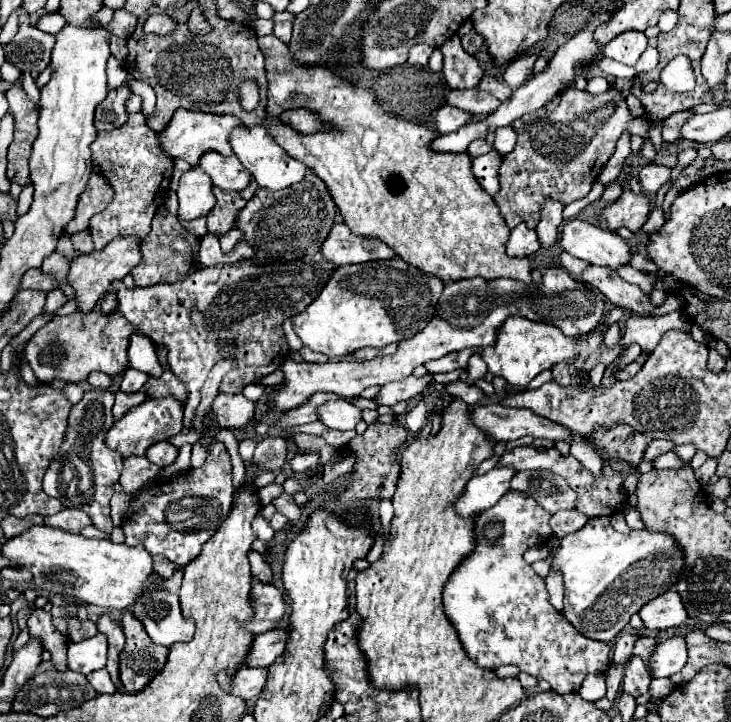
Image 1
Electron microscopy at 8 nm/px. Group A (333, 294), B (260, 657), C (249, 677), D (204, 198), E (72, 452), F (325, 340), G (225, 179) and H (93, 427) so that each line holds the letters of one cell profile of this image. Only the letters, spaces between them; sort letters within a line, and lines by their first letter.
A F
B
C
D
E H
G

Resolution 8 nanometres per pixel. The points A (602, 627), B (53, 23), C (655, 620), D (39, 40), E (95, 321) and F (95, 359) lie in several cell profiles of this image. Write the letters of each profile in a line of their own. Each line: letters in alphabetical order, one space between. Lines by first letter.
A
B
C
D
E F

